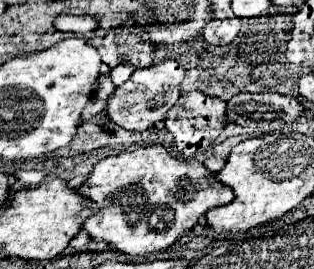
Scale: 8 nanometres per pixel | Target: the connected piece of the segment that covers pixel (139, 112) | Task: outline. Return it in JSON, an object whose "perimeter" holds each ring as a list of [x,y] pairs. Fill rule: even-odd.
{"perimeter":[[[165,61],[147,69],[135,69],[129,81],[125,81],[121,87],[115,87],[115,91],[107,97],[109,119],[127,131],[145,131],[147,127],[163,121],[167,117],[167,111],[179,99],[179,83],[183,77],[185,69],[177,61]]]}

